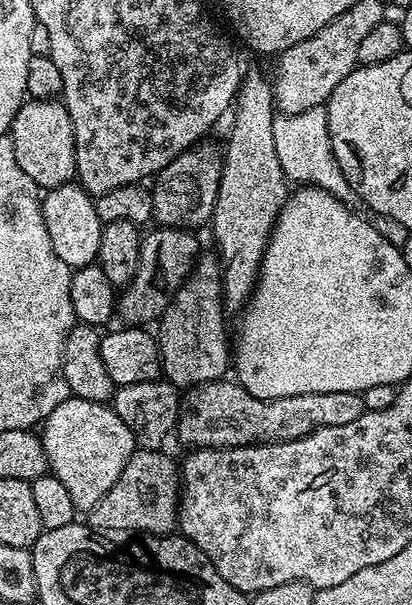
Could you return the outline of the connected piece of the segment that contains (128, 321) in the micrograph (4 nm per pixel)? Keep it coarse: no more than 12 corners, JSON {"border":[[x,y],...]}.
{"border":[[184,227],[142,236],[140,265],[117,296],[126,325],[162,318],[200,258]]}

